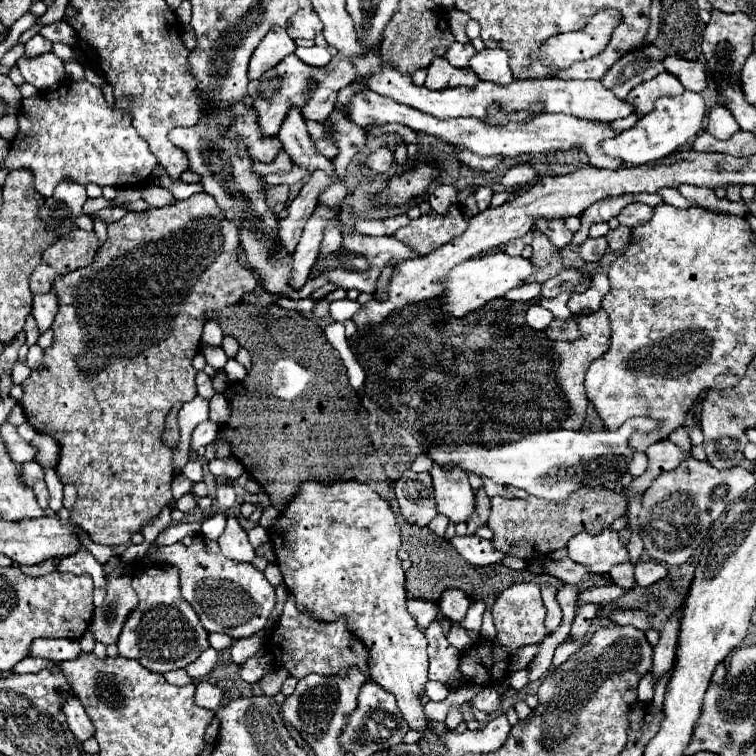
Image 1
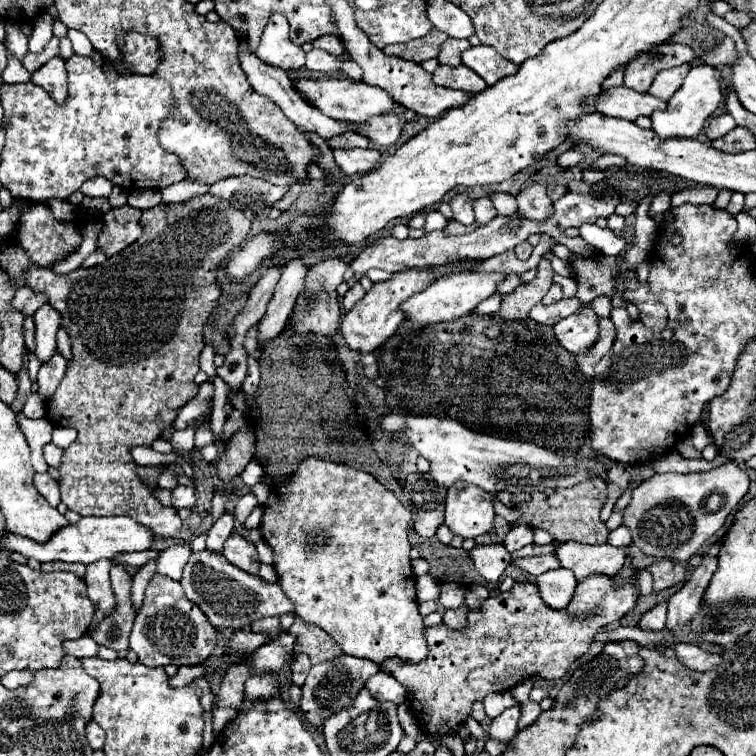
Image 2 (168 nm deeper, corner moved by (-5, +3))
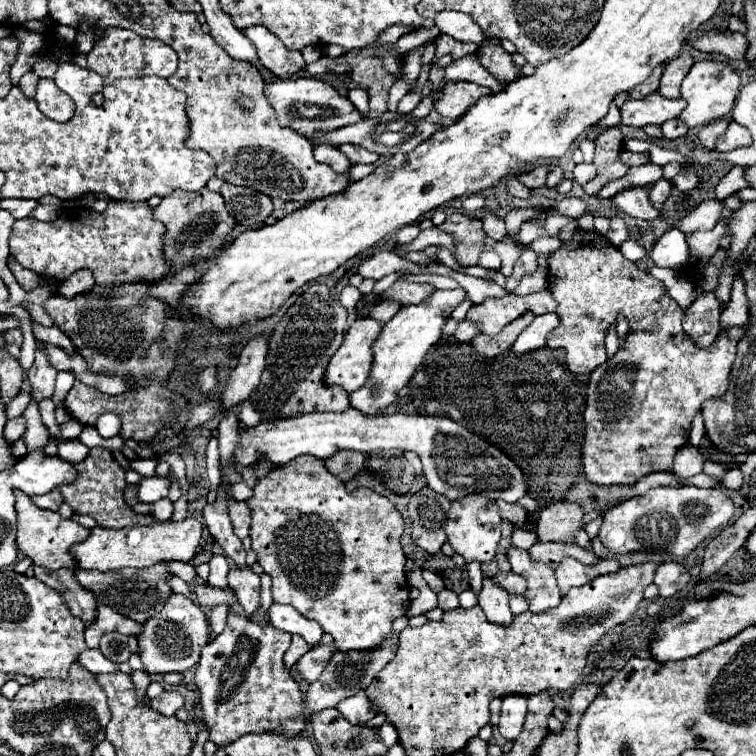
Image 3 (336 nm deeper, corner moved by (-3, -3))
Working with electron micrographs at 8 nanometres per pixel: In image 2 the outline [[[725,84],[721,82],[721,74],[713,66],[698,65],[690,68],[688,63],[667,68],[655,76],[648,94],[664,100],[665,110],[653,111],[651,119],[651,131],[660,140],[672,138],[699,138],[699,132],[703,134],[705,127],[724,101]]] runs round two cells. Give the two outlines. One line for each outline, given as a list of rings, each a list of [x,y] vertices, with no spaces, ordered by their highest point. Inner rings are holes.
[[[688,63],[663,70],[655,76],[655,80],[651,83],[648,94],[660,98],[666,103],[679,90],[679,87],[683,85],[689,70],[690,66]]]
[[[698,65],[690,68],[683,85],[666,102],[665,110],[653,111],[651,119],[651,131],[660,140],[672,138],[699,138],[699,132],[703,134],[705,127],[717,110],[717,107],[724,101],[725,84],[721,82],[721,74],[713,66]]]

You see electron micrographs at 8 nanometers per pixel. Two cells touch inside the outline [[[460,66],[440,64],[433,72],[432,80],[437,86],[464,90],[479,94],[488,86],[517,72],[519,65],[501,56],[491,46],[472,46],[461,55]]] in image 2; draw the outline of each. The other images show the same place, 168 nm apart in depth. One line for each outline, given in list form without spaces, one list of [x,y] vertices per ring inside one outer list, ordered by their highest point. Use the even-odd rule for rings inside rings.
[[[472,46],[461,55],[462,64],[466,68],[471,68],[476,74],[481,76],[488,86],[494,86],[497,81],[517,72],[519,65],[501,56],[491,46]]]
[[[440,64],[432,74],[433,83],[444,88],[454,88],[464,90],[471,94],[479,94],[488,87],[485,80],[481,78],[471,68],[466,68],[464,64],[460,66],[449,66]]]

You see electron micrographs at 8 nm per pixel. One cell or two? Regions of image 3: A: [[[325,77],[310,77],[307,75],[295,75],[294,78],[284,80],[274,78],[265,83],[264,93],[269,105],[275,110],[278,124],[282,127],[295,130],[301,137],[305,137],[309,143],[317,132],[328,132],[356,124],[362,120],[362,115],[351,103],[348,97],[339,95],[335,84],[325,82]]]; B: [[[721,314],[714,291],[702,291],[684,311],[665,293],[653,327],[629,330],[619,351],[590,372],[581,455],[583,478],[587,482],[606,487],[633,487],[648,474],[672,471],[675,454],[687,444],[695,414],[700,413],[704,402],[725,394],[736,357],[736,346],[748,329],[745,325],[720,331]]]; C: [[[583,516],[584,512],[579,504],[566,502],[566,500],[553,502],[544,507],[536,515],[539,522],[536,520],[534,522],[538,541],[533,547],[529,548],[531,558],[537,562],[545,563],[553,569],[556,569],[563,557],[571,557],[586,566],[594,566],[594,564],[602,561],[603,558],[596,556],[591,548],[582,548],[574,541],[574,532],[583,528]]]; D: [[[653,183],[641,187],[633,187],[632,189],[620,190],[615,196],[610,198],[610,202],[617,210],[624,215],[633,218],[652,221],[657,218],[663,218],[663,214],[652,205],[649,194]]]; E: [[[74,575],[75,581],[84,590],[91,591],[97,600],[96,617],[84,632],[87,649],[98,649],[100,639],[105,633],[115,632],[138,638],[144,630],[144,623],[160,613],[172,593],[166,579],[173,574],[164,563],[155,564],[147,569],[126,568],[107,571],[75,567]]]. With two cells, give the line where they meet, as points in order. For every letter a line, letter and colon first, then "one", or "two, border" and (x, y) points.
A: one
B: two, border (684, 311), (681, 321), (682, 330), (699, 347), (702, 348), (710, 345), (720, 331)
C: two, border (538, 541), (556, 541), (574, 541)
D: one
E: two, border (97, 603), (103, 602), (119, 613), (143, 625)

